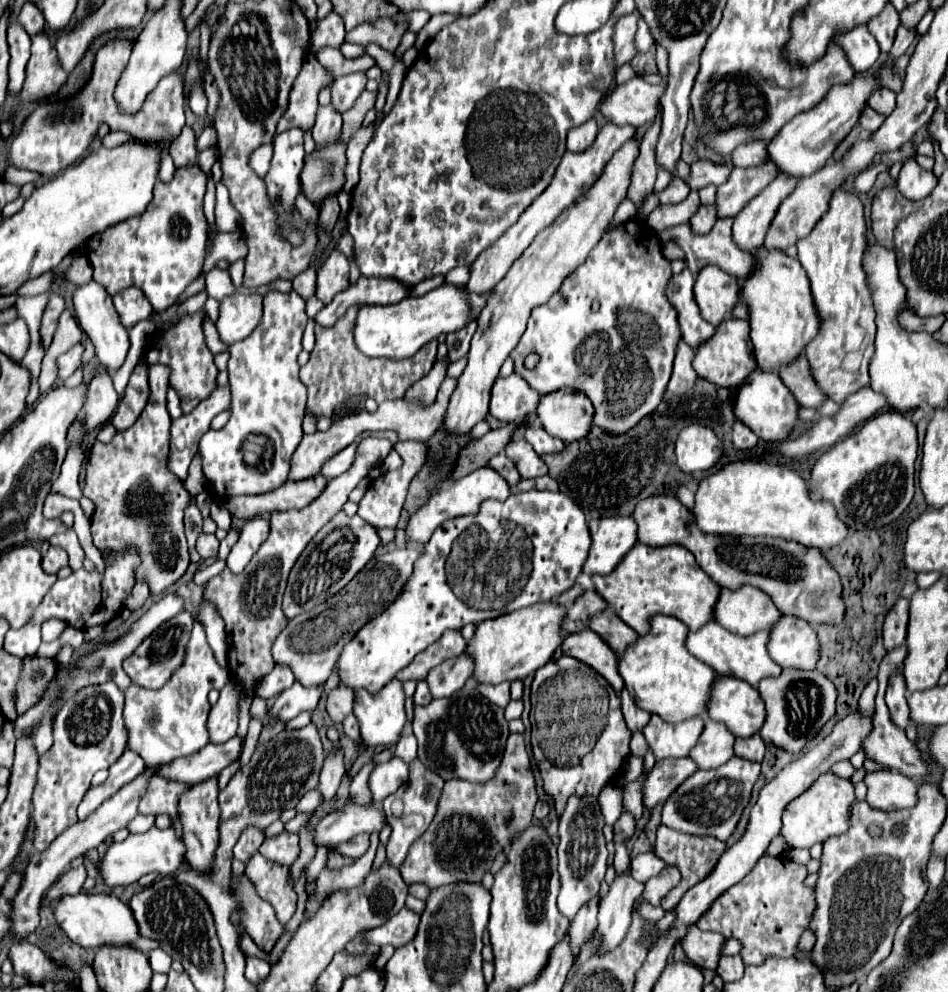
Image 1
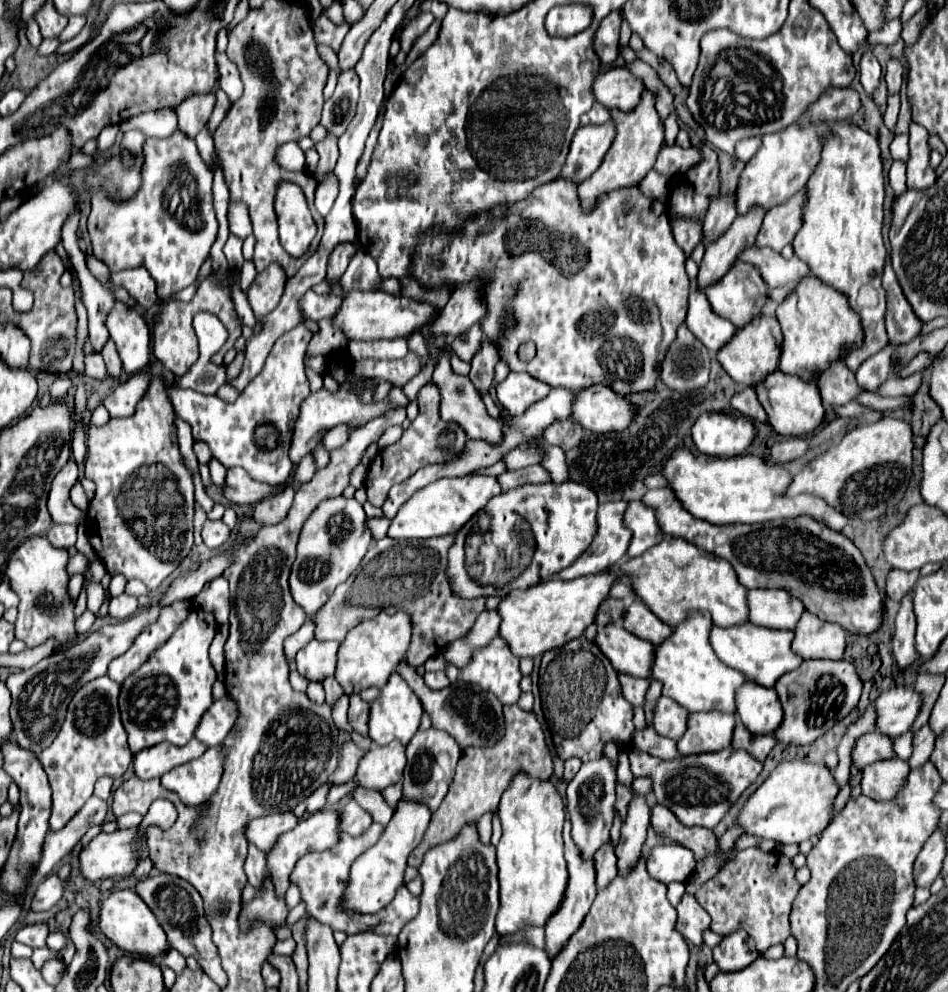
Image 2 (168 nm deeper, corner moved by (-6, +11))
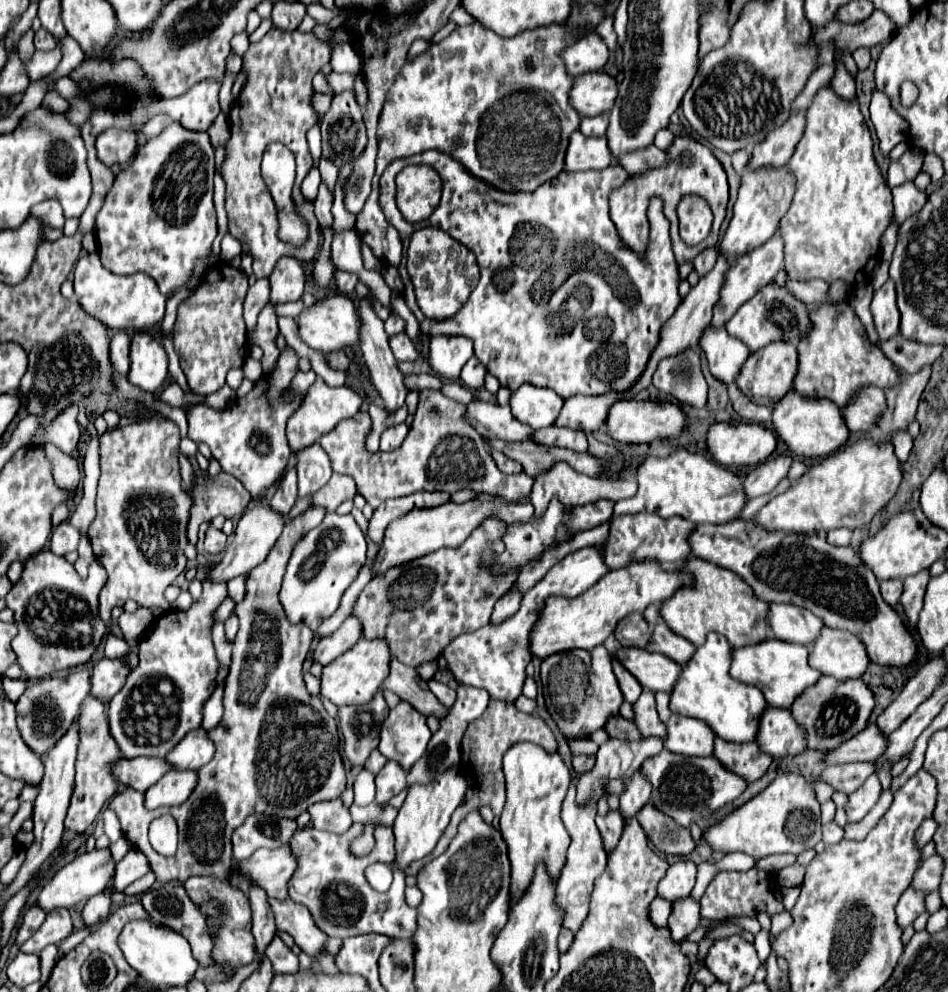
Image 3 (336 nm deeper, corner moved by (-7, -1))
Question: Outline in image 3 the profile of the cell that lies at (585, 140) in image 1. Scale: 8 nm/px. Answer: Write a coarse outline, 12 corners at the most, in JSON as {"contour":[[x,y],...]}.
{"contour":[[609,113],[585,117],[581,131],[589,137],[603,137]]}

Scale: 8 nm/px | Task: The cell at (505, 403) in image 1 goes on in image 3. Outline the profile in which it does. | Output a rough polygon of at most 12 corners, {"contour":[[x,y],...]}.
{"contour":[[523,383],[509,405],[519,421],[543,429],[557,419],[563,399]]}

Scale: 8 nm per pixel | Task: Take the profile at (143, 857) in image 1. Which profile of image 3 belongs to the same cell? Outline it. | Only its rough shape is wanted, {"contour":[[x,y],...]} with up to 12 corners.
{"contour":[[109,849],[63,865],[43,885],[43,911],[73,907],[107,889]]}

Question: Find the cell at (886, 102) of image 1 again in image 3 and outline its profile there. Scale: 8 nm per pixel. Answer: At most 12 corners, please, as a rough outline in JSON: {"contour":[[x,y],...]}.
{"contour":[[869,49],[853,51],[859,71],[865,71],[871,63]]}

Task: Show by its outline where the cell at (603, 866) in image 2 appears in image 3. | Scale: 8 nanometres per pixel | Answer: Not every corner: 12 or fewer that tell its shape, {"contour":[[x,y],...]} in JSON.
{"contour":[[619,811],[597,817],[605,853],[615,851],[623,835]]}

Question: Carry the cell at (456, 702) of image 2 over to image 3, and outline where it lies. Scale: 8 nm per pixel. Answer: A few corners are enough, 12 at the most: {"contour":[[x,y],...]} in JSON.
{"contour":[[391,661],[385,689],[425,717],[449,713],[417,671]]}

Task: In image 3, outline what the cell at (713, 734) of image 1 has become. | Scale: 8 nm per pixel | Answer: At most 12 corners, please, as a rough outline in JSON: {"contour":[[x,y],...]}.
{"contour":[[655,693],[667,725],[665,747],[687,757],[713,755],[707,723],[671,713],[669,693]]}

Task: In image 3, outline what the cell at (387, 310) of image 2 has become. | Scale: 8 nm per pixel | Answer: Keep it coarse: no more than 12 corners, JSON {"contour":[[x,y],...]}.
{"contour":[[331,295],[303,309],[299,335],[311,349],[361,345],[359,307]]}

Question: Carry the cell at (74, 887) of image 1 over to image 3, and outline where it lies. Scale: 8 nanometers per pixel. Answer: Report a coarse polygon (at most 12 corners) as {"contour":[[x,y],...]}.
{"contour":[[37,903],[23,915],[17,933],[19,945],[41,927],[45,911]]}

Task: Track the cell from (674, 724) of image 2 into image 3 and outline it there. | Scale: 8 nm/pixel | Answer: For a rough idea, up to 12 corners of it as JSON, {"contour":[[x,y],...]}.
{"contour":[[643,691],[633,705],[635,725],[645,737],[667,737],[655,697]]}

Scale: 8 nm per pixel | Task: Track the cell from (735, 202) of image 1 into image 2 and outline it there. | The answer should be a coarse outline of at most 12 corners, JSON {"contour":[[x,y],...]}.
{"contour":[[718,197],[702,223],[714,243],[736,219],[736,199]]}

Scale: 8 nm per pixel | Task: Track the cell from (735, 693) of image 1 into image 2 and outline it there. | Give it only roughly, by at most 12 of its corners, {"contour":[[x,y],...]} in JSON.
{"contour":[[746,681],[736,693],[742,723],[774,733],[782,705],[774,689]]}

